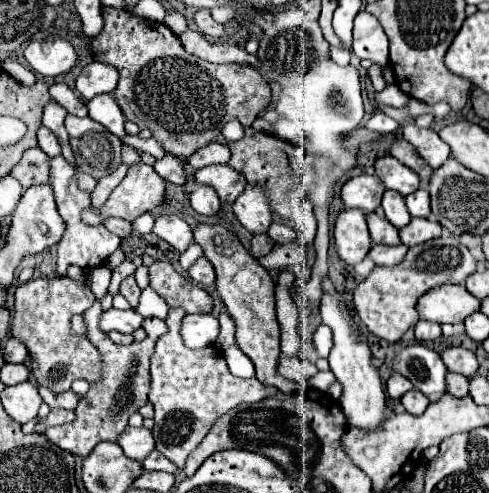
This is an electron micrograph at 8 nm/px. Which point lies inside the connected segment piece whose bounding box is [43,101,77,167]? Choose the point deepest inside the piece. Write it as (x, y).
(53, 116)

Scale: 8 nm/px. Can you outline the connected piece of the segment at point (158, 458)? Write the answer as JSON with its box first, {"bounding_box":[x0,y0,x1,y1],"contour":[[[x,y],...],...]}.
{"bounding_box":[143,449,177,473],"contour":[[[153,449],[145,459],[143,459],[143,469],[145,471],[167,471],[167,473],[175,473],[177,465],[173,461],[169,461],[167,457],[163,457],[163,453],[159,453],[157,449]]]}

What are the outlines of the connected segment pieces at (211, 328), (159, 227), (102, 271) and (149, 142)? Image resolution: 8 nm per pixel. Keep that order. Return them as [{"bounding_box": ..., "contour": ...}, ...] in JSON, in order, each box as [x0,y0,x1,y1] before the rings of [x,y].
[{"bounding_box":[181,313,219,349],"contour":[[[211,313],[185,315],[181,325],[181,335],[185,345],[191,349],[213,345],[219,335],[219,321]]]},{"bounding_box":[153,215,193,253],"contour":[[[159,215],[155,219],[155,227],[153,233],[157,237],[161,237],[163,241],[167,241],[171,247],[175,247],[179,253],[183,253],[189,243],[193,241],[193,231],[191,227],[177,215]]]},{"bounding_box":[87,265,111,299],"contour":[[[105,265],[93,269],[93,271],[87,275],[87,285],[89,285],[91,293],[93,293],[97,299],[103,299],[103,297],[107,295],[109,281],[111,281],[111,269],[107,269]]]},{"bounding_box":[121,135,165,159],"contour":[[[125,135],[125,137],[121,137],[121,143],[123,143],[123,145],[133,147],[135,151],[145,151],[145,153],[151,153],[155,159],[159,159],[161,155],[165,155],[163,145],[161,145],[155,137],[141,139],[141,137],[131,137],[131,135]]]}]

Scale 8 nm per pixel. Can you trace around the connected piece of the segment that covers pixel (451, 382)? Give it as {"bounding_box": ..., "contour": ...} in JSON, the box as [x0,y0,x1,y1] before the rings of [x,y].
{"bounding_box":[447,373,469,397],"contour":[[[447,373],[447,393],[455,397],[469,395],[469,377],[463,377],[461,373]]]}

